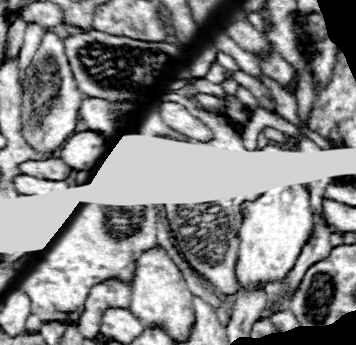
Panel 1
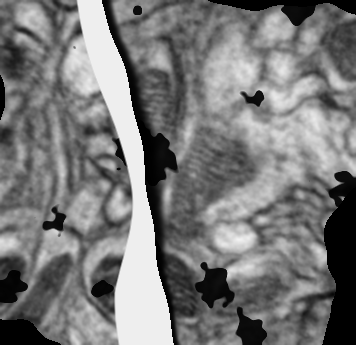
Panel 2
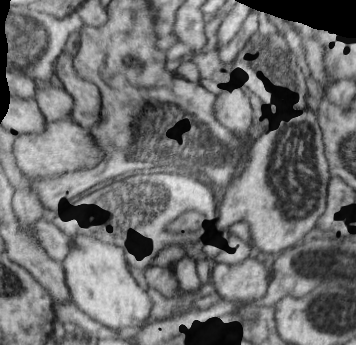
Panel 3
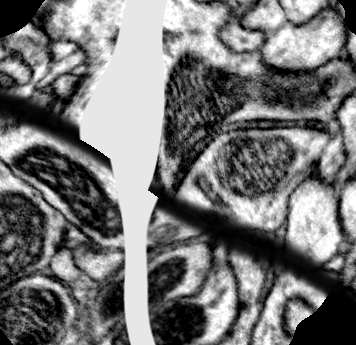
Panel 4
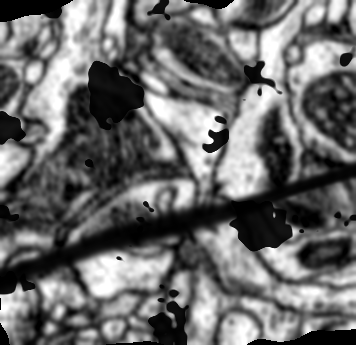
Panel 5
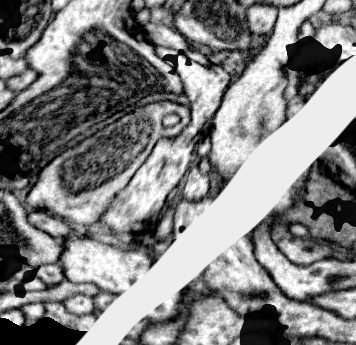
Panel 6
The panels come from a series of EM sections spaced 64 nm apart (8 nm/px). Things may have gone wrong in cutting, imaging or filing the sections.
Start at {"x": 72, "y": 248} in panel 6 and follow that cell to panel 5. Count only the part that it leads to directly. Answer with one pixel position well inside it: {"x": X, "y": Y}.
{"x": 103, "y": 270}

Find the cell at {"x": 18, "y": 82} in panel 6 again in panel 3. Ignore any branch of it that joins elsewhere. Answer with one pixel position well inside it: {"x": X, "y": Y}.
{"x": 88, "y": 98}

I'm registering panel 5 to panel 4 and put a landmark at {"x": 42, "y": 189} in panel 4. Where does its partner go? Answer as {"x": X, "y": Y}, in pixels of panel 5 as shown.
{"x": 294, "y": 118}

